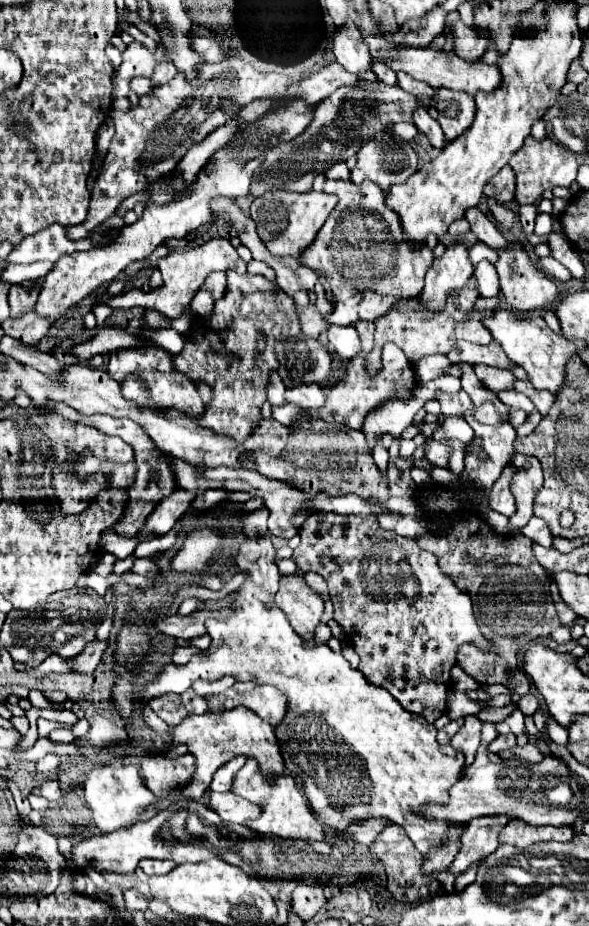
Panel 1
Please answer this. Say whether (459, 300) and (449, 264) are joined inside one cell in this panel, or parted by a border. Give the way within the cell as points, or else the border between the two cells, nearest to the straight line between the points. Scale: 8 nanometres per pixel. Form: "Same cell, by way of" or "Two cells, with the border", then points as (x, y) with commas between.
Two cells, with the border (419, 297), (421, 305), (426, 311), (443, 311), (447, 300), (450, 298), (450, 291), (460, 290), (472, 278)

